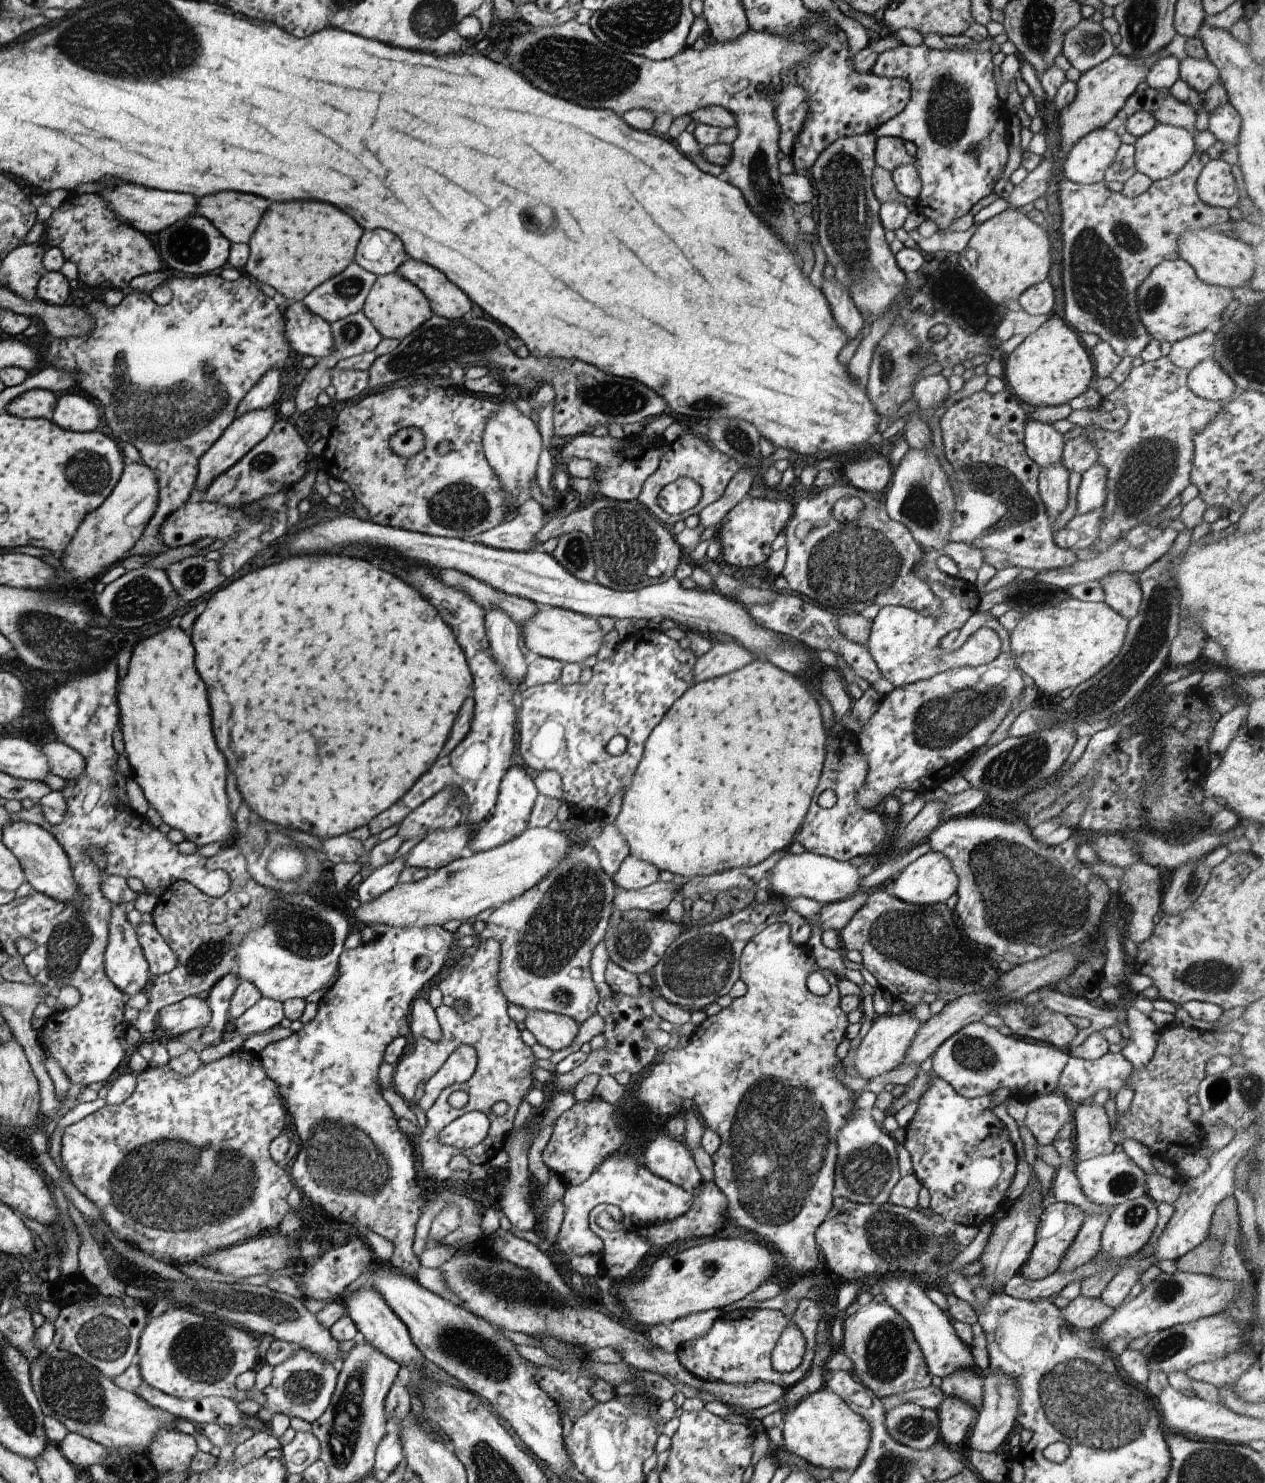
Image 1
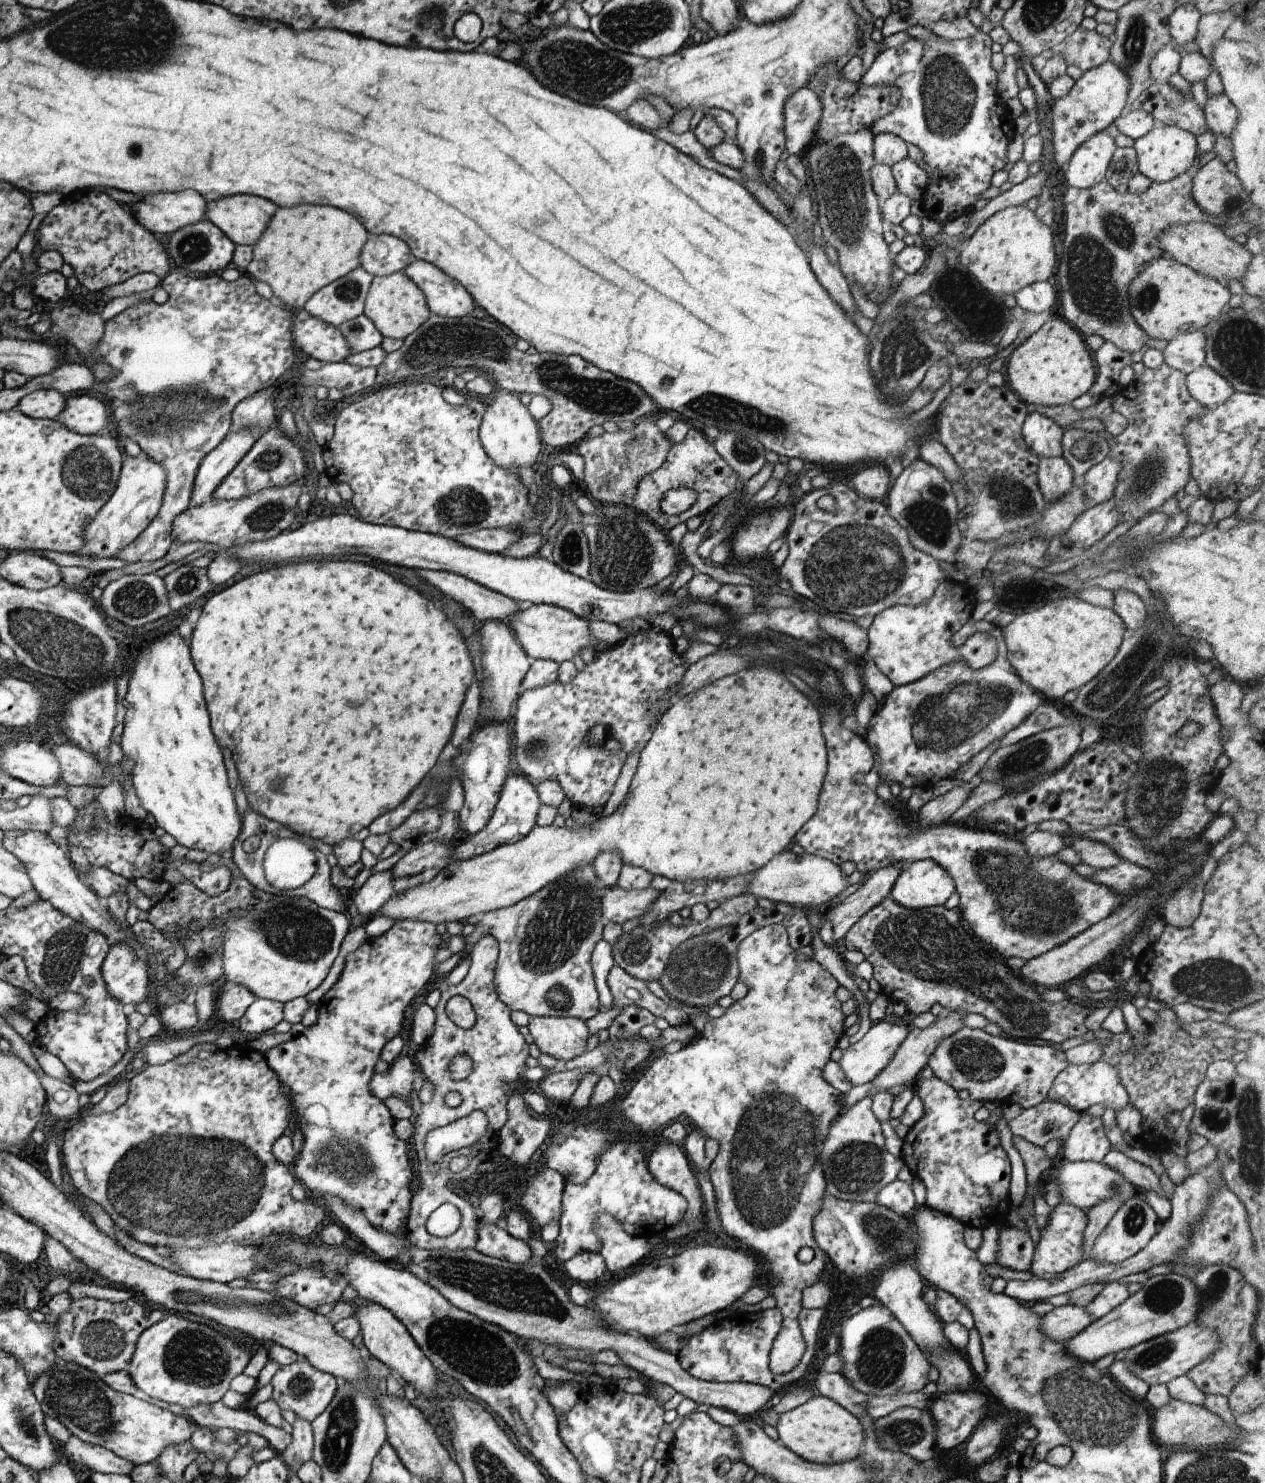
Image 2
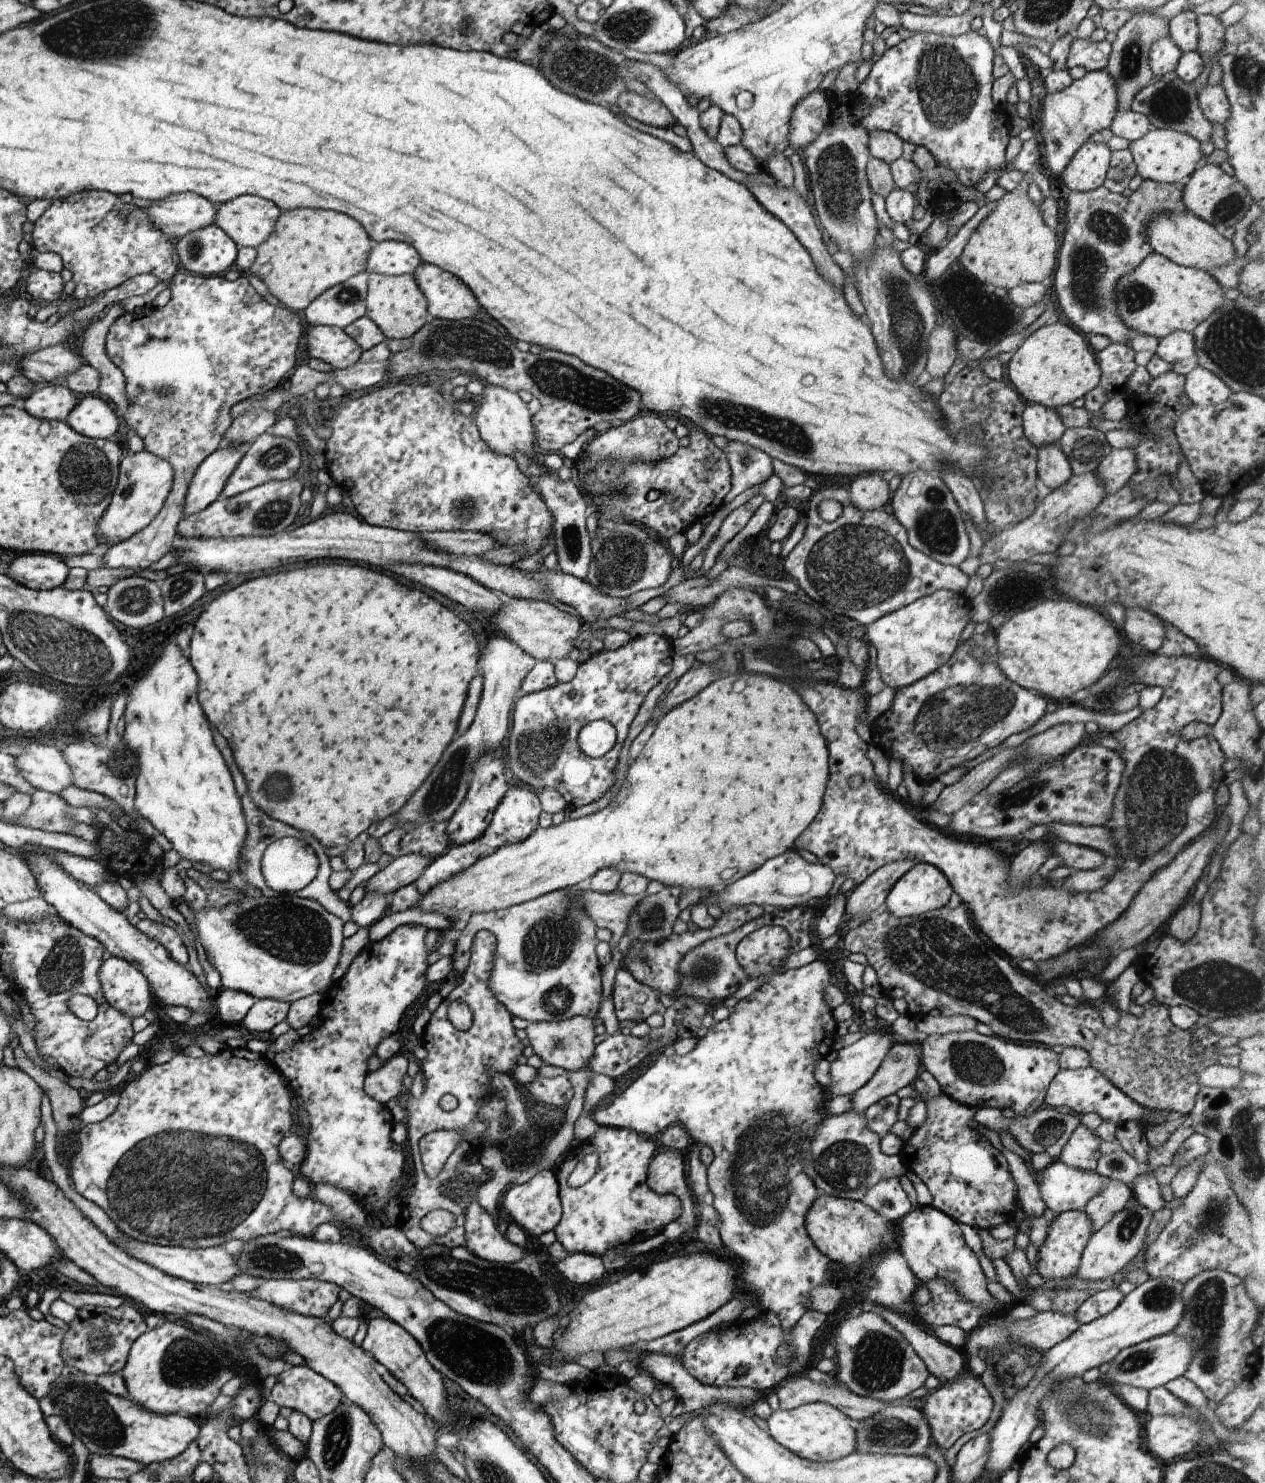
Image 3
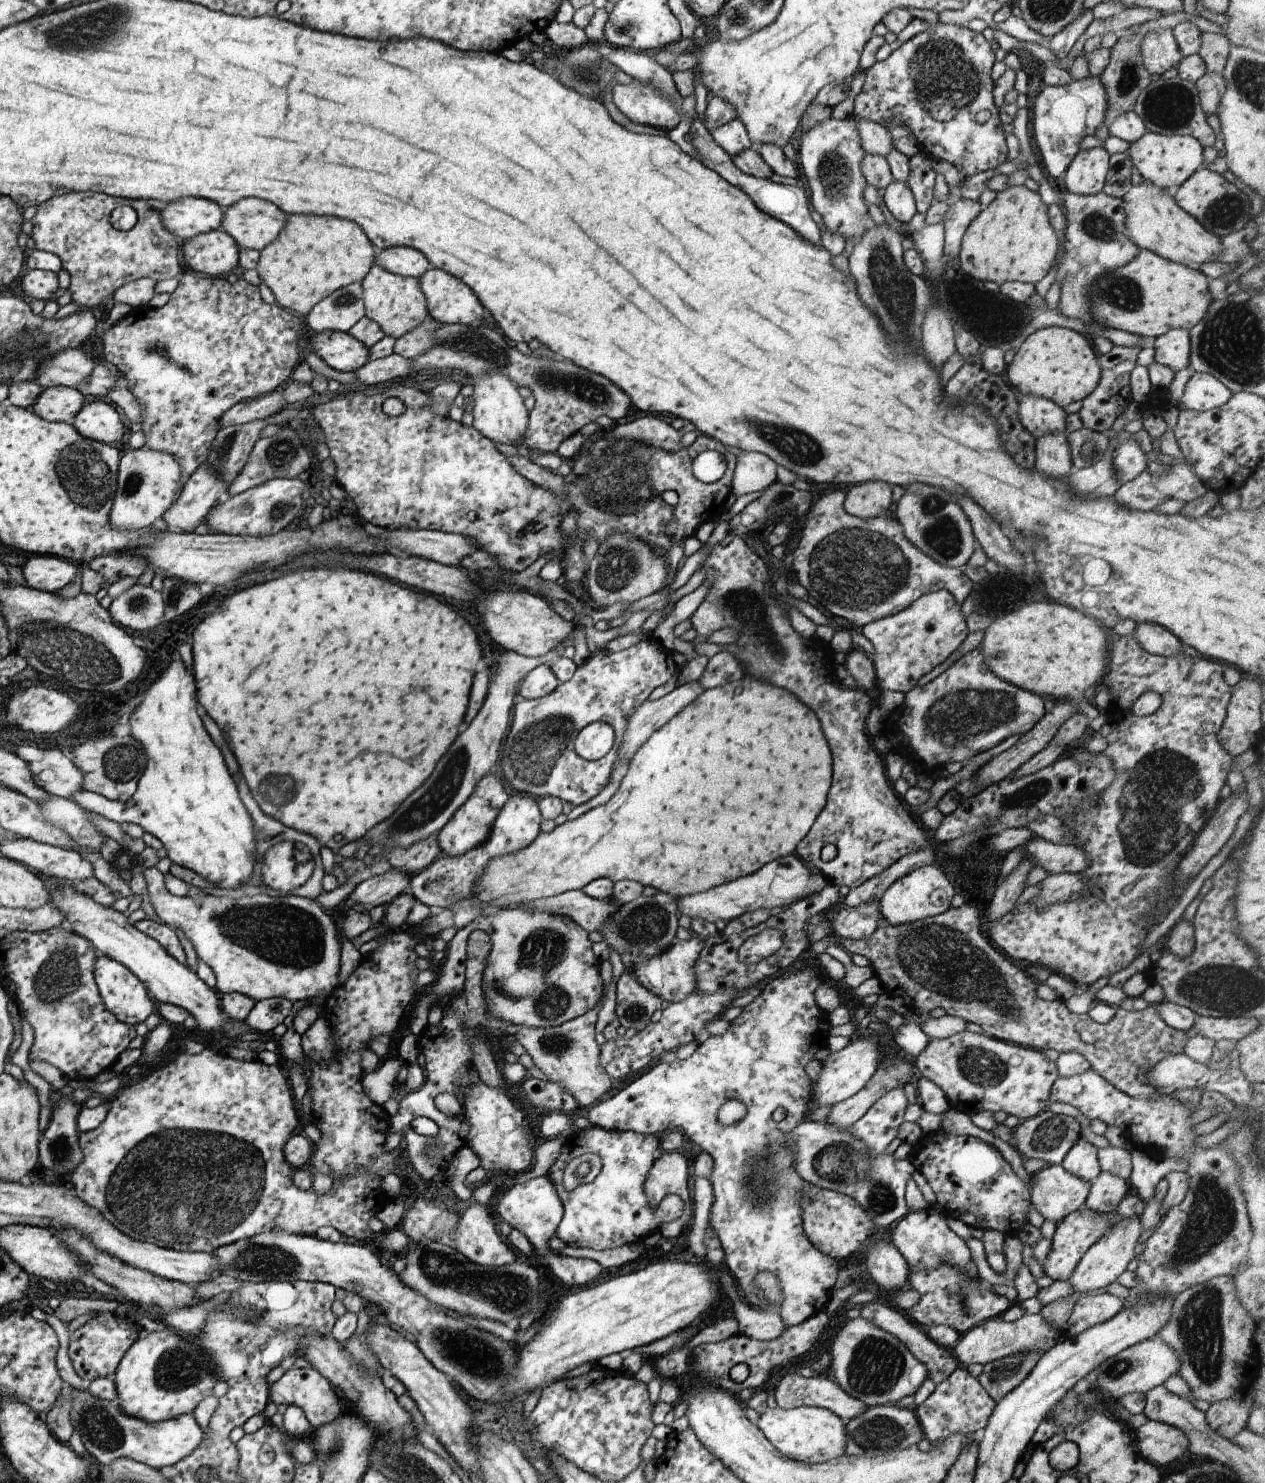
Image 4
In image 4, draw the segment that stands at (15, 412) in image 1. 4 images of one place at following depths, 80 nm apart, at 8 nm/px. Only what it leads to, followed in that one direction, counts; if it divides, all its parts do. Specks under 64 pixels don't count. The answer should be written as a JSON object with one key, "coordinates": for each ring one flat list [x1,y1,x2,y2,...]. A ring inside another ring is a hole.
{"coordinates":[[46,387,37,394,32,408,47,421,62,421,72,425,84,406,84,395,74,387]]}

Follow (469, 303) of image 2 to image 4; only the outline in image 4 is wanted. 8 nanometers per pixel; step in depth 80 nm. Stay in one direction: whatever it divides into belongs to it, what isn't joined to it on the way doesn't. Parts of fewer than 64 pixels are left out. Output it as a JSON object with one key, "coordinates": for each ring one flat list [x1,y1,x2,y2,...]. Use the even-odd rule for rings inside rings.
{"coordinates":[[432,266,418,280,424,296,427,297,428,312,438,324,480,324,480,319,484,316,484,306,462,280]]}

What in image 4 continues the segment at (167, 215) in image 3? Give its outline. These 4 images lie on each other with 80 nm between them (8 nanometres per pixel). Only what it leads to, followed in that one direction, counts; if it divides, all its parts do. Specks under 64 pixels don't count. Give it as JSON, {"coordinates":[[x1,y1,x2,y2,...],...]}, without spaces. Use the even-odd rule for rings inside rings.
{"coordinates":[[186,197,170,201,163,212,163,225,182,240,221,228,223,206,216,201]]}

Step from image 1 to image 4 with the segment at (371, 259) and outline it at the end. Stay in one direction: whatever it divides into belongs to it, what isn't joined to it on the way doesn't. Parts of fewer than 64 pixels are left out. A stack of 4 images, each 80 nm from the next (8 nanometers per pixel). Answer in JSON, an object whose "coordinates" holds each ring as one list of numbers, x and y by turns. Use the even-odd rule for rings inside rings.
{"coordinates":[[392,246,392,248,378,250,375,265,380,265,396,275,417,279,426,269,430,268,430,262,424,258,422,252,414,248,404,248,404,246,400,248]]}

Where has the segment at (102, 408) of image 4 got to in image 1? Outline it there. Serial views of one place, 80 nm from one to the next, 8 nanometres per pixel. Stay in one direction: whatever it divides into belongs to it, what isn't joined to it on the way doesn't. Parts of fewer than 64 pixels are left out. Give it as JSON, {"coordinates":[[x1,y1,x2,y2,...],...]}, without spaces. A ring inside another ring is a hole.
{"coordinates":[[64,394,59,406,52,412,52,421,64,429,76,432,92,432,100,422,105,422,101,407,94,399,80,394]]}

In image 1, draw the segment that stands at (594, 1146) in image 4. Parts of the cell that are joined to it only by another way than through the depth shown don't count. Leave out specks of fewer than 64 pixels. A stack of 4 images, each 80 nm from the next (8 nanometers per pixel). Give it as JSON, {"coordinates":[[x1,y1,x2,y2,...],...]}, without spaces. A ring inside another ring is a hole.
{"coordinates":[[624,1148,608,1156,597,1170,582,1184,568,1187,564,1194,564,1222,557,1236,560,1251,569,1256,600,1255,603,1241,589,1228,590,1212,596,1206,608,1204,618,1208,624,1220,628,1220,628,1231,637,1233,642,1228,652,1228,656,1224,672,1222,690,1210,693,1204,692,1194,684,1188,662,1180,648,1171,646,1166,639,1166,635,1159,624,1152]]}

